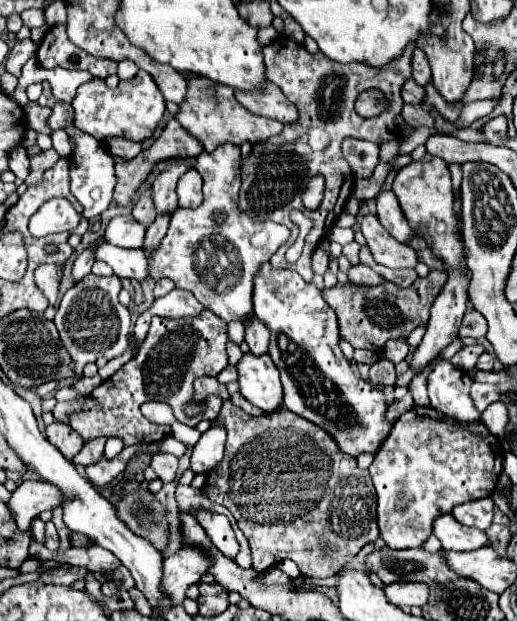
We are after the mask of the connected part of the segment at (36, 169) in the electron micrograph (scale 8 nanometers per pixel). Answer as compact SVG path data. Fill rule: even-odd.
M51 148L51 150L41 150L39 154L31 156L31 174L27 176L25 184L27 184L27 186L31 186L31 184L41 182L43 172L45 172L47 168L51 168L57 160L59 160L59 156L57 156L57 152L55 152L53 148Z

